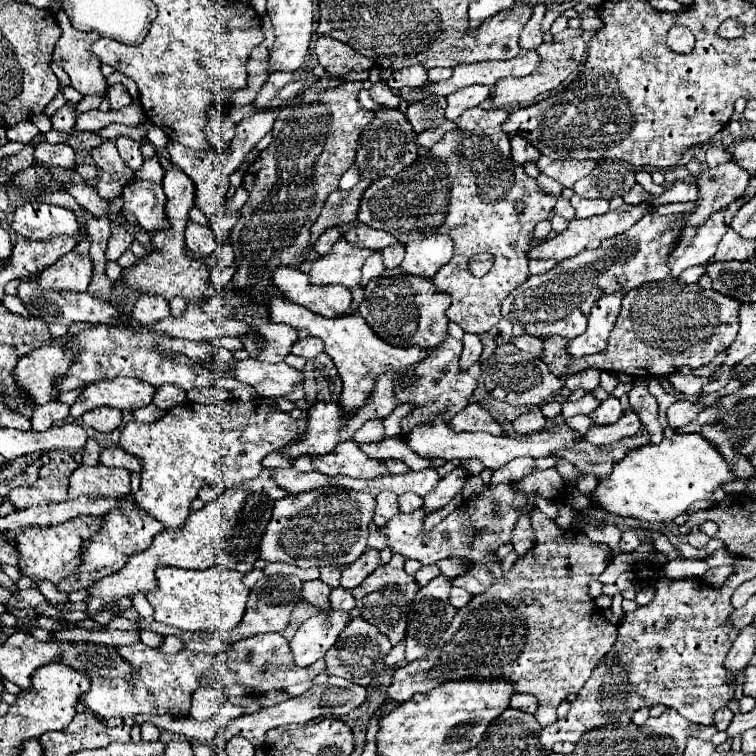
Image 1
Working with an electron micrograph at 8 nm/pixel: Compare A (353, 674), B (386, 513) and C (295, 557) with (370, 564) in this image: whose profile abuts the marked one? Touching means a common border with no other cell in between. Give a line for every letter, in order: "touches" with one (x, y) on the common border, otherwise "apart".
A: apart
B: apart
C: touches (358, 558)

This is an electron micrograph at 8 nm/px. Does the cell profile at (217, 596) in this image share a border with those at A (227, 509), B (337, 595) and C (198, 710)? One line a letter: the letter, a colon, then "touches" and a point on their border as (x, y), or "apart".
A: touches (190, 569)
B: apart
C: apart

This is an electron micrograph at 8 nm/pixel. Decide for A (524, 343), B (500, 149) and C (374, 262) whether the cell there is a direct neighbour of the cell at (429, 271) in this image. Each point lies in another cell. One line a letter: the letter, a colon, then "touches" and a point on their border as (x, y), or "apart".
A: apart
B: touches (438, 233)
C: apart

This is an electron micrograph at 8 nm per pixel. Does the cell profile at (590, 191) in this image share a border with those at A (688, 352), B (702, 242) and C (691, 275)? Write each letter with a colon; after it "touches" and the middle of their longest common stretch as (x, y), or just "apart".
A: apart
B: apart
C: apart

